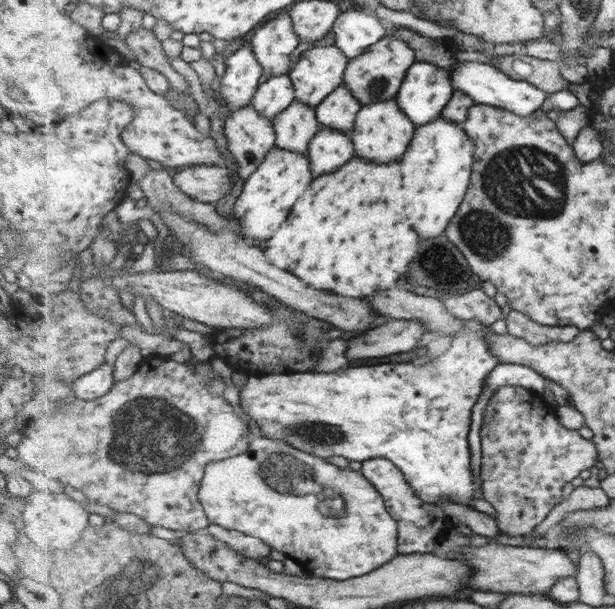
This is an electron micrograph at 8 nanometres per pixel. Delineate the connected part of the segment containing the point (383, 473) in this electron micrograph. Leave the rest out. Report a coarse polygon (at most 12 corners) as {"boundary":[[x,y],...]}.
{"boundary":[[387,458],[360,471],[397,519],[400,555],[432,553],[452,526]]}

